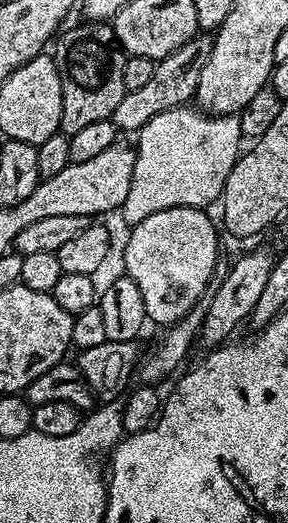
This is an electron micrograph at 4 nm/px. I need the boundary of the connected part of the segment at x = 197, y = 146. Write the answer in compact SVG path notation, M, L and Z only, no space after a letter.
M184 106L170 108L157 114L157 118L149 118L149 122L145 122L145 126L139 129L137 139L139 139L139 144L134 145L135 165L129 195L119 209L119 215L129 228L135 227L150 214L155 214L159 210L206 209L209 204L214 201L216 203L223 195L225 181L229 178L229 170L233 170L235 161L241 155L239 140L244 139L244 134L239 125L238 115L213 116L198 107Z

